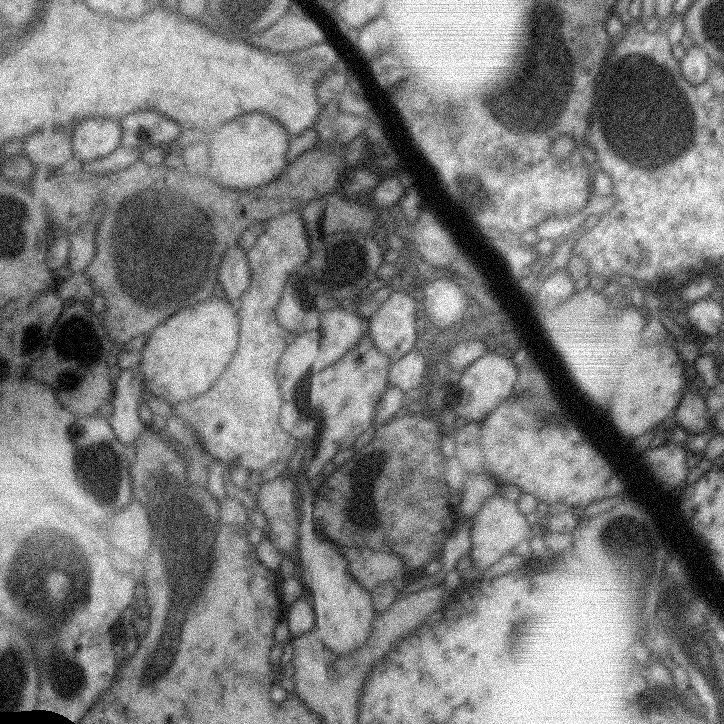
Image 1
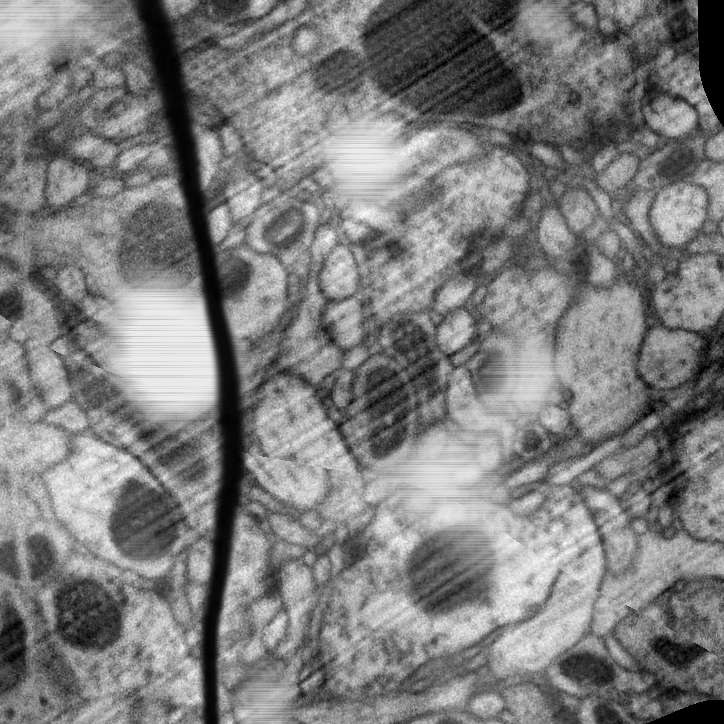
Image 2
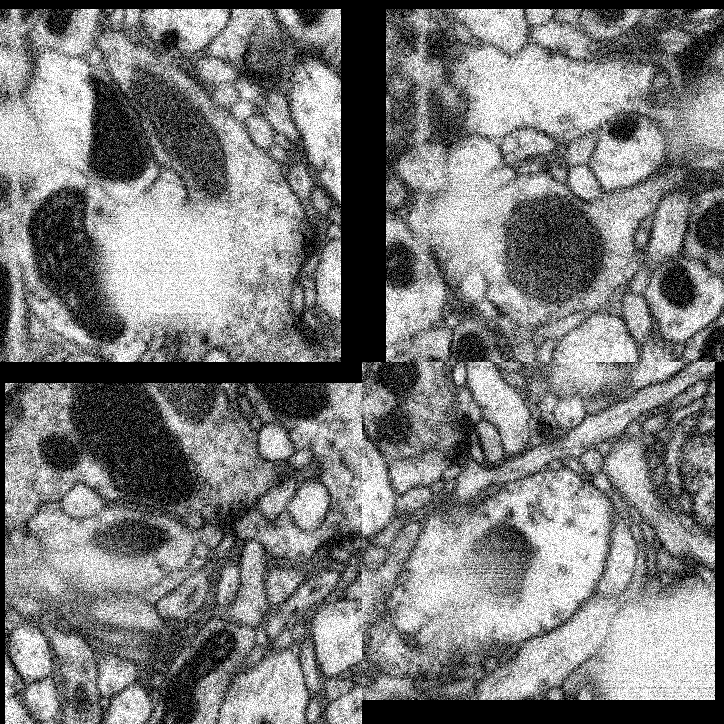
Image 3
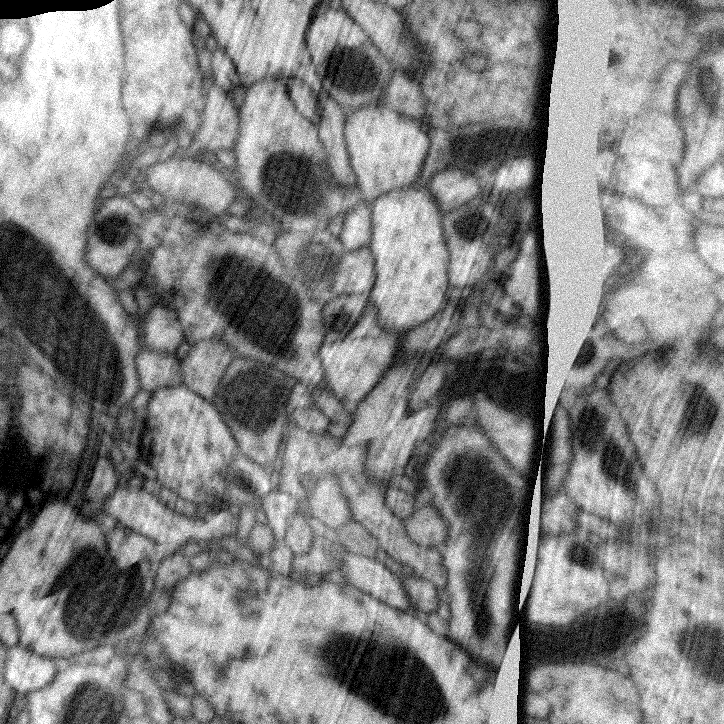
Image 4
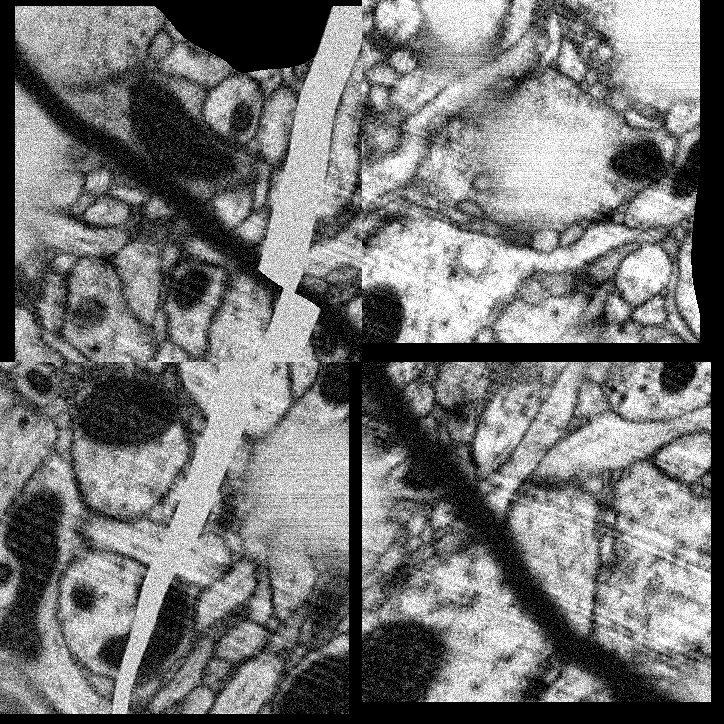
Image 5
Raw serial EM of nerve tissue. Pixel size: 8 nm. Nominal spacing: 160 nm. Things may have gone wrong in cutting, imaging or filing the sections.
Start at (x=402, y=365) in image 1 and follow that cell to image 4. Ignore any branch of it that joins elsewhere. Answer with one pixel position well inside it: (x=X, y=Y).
(x=355, y=363)

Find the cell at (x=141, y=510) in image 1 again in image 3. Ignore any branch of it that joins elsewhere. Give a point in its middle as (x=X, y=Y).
(x=168, y=193)

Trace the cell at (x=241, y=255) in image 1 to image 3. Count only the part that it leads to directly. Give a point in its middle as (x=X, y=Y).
(x=635, y=310)

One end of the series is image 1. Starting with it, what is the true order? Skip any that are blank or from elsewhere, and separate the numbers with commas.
1, 3, 2, 5, 4

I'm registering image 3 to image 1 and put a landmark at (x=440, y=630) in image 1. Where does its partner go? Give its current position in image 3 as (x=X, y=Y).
(x=469, y=535)

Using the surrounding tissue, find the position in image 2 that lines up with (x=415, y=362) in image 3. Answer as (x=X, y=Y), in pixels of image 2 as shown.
(x=391, y=387)

